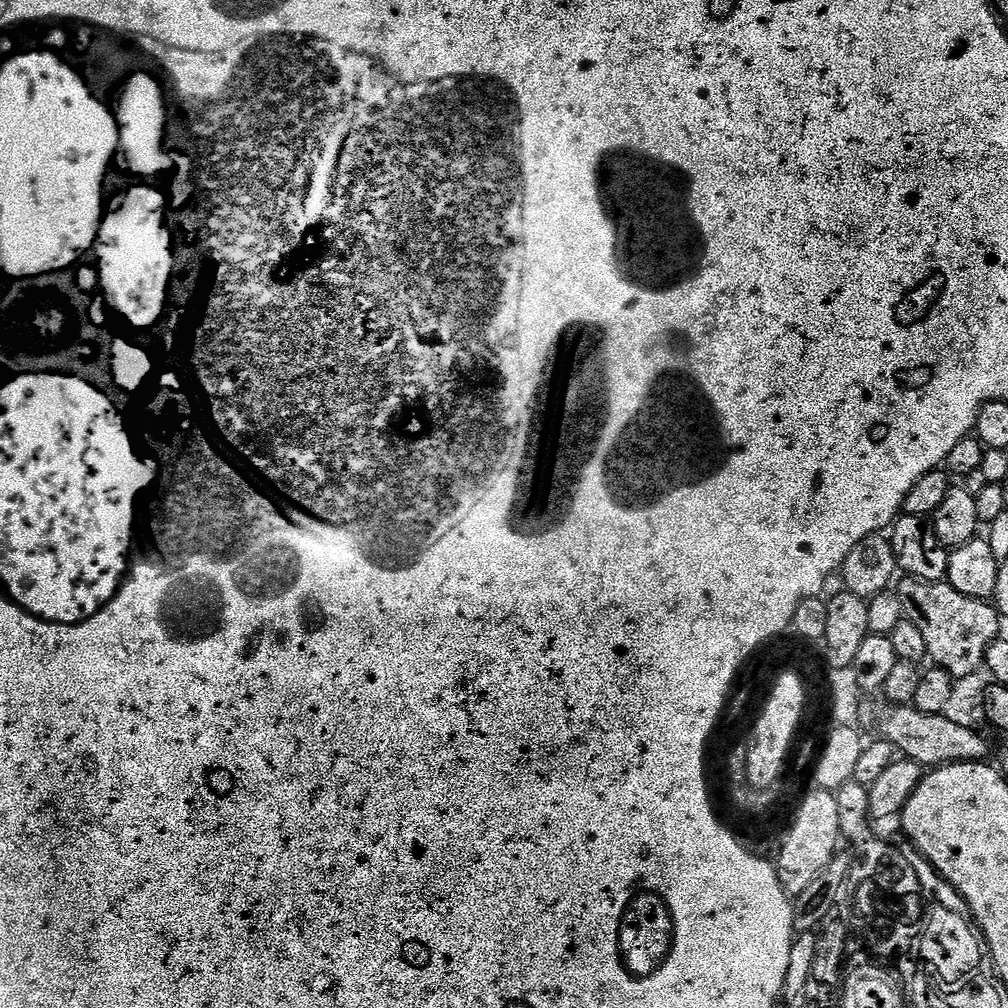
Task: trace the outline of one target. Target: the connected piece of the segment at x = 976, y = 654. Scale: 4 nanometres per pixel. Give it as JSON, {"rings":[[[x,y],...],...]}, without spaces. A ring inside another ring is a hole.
{"rings":[[[911,578],[901,581],[895,585],[894,593],[900,599],[903,619],[918,626],[931,663],[944,668],[953,678],[979,673],[985,667],[989,646],[1001,635],[1002,617],[995,603],[958,594],[958,590],[946,582],[931,584]]]}

